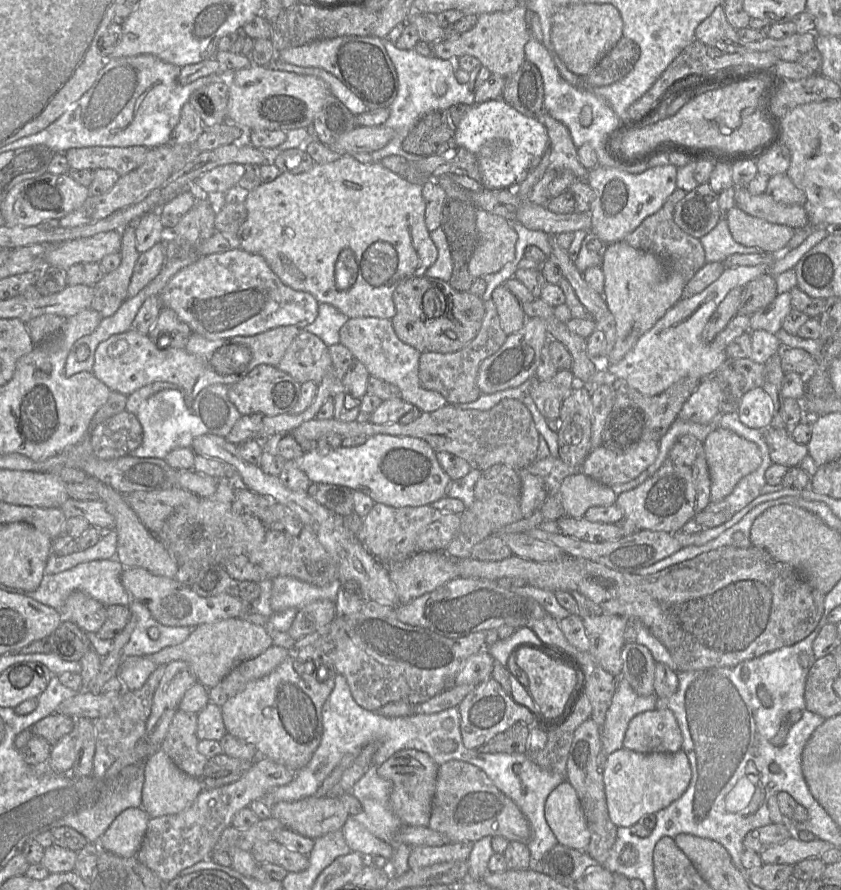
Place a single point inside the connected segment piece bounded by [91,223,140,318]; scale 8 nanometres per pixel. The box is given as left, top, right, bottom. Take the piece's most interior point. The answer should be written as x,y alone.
111,291

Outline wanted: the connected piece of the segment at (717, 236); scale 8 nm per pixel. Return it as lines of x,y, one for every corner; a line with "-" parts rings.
721,217
717,225
700,238
705,251
706,263
721,262
732,254
751,254
763,252
757,247
744,246
736,242
729,230
725,217

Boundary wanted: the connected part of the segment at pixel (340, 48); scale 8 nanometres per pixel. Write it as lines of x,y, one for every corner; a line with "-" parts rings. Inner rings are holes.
340,36
291,47
276,53
281,61
324,69
337,77
366,106
368,111
390,108
398,91
395,67
382,43
375,36

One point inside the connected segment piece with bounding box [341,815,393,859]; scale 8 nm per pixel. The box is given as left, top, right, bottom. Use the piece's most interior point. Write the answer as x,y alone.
358,838

